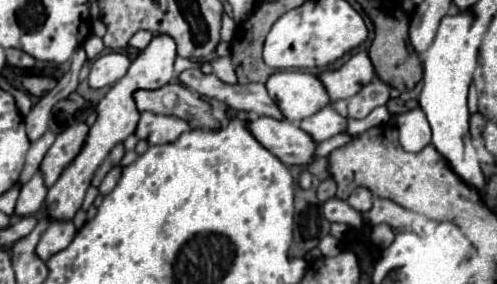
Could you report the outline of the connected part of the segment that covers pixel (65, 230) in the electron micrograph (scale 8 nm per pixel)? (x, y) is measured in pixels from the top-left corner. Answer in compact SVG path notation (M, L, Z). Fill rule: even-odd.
M57 219L51 221L49 229L43 233L43 237L37 245L37 255L45 261L45 259L49 259L49 255L65 249L71 243L75 231L77 229L75 229L73 221L57 221Z

